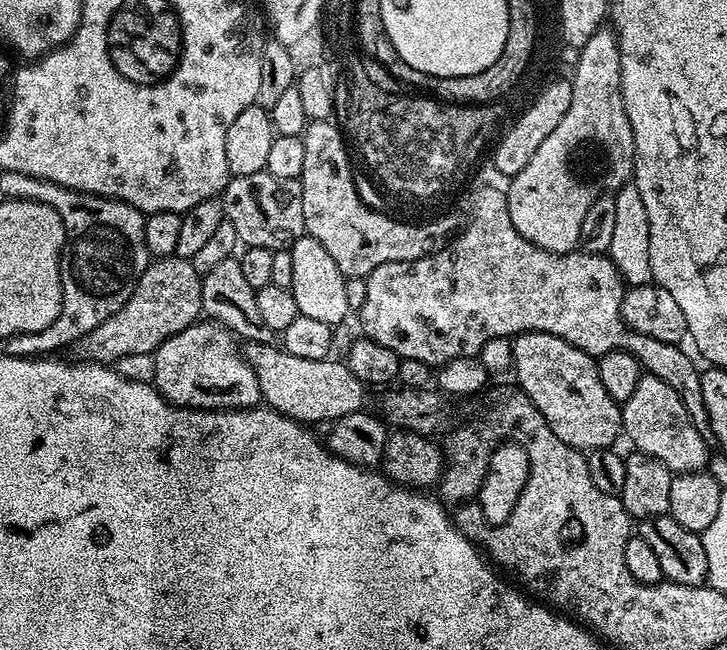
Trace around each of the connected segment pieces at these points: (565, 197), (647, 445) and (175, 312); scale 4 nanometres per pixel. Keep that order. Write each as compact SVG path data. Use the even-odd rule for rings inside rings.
M608 26L600 27L594 36L586 42L584 48L579 50L579 54L580 57L573 71L573 92L570 98L570 110L566 110L566 115L562 117L562 122L558 122L558 126L547 136L546 142L542 142L542 146L538 146L538 150L534 150L534 158L530 158L530 162L526 162L526 166L522 166L522 170L518 175L511 177L509 184L512 185L506 188L508 209L518 232L530 242L534 242L551 252L573 251L580 243L580 231L582 230L582 221L586 218L586 210L590 210L590 206L594 206L594 202L599 196L615 193L616 189L633 179L634 134L630 130L630 118L626 114L626 106L622 98L622 86L620 85L620 47L616 41L615 31Z
M641 375L638 390L622 406L622 432L632 439L631 447L645 452L662 462L674 474L699 472L708 460L708 444L705 433L696 429L690 414L682 406L682 398L658 378Z
M178 255L153 259L138 278L130 298L106 322L75 341L74 349L81 361L108 366L126 354L155 353L166 338L197 323L201 315L201 273L194 270L191 260Z

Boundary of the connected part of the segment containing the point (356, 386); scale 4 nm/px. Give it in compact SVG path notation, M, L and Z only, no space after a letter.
M251 342L245 343L242 348L242 359L245 364L251 368L252 373L256 375L258 382L260 383L260 398L261 401L267 407L273 408L274 411L282 413L283 416L288 416L292 420L299 420L301 424L305 426L316 426L312 424L320 424L325 420L325 422L331 422L342 418L346 414L354 414L355 412L361 411L365 407L364 404L364 392L366 392L366 386L358 378L354 378L354 374L350 374L347 363L334 360L335 358L327 358L325 360L314 361L313 359L298 358L295 354L288 353L283 346L277 346L275 343L270 344L253 344Z

